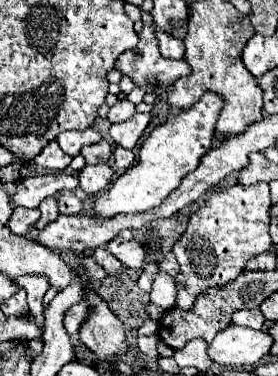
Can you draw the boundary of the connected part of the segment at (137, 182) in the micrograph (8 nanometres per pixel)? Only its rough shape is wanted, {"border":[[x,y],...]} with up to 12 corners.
{"border":[[207,92],[157,126],[95,218],[147,212],[211,148],[223,98]]}

